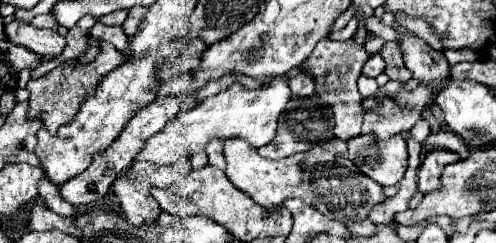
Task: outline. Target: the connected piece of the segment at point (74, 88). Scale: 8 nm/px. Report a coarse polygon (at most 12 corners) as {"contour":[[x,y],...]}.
{"contour":[[103,43],[87,65],[63,63],[27,83],[29,117],[55,133],[125,61]]}

